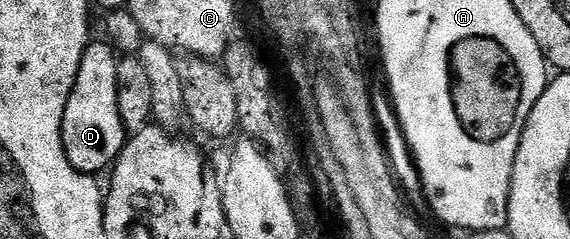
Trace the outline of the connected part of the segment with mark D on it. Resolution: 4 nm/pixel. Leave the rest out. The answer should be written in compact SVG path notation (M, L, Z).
M91 42L86 45L86 53L82 55L82 65L66 107L62 131L66 156L78 172L99 174L106 167L107 171L128 143L126 121L118 106L119 63L119 57L109 43Z

